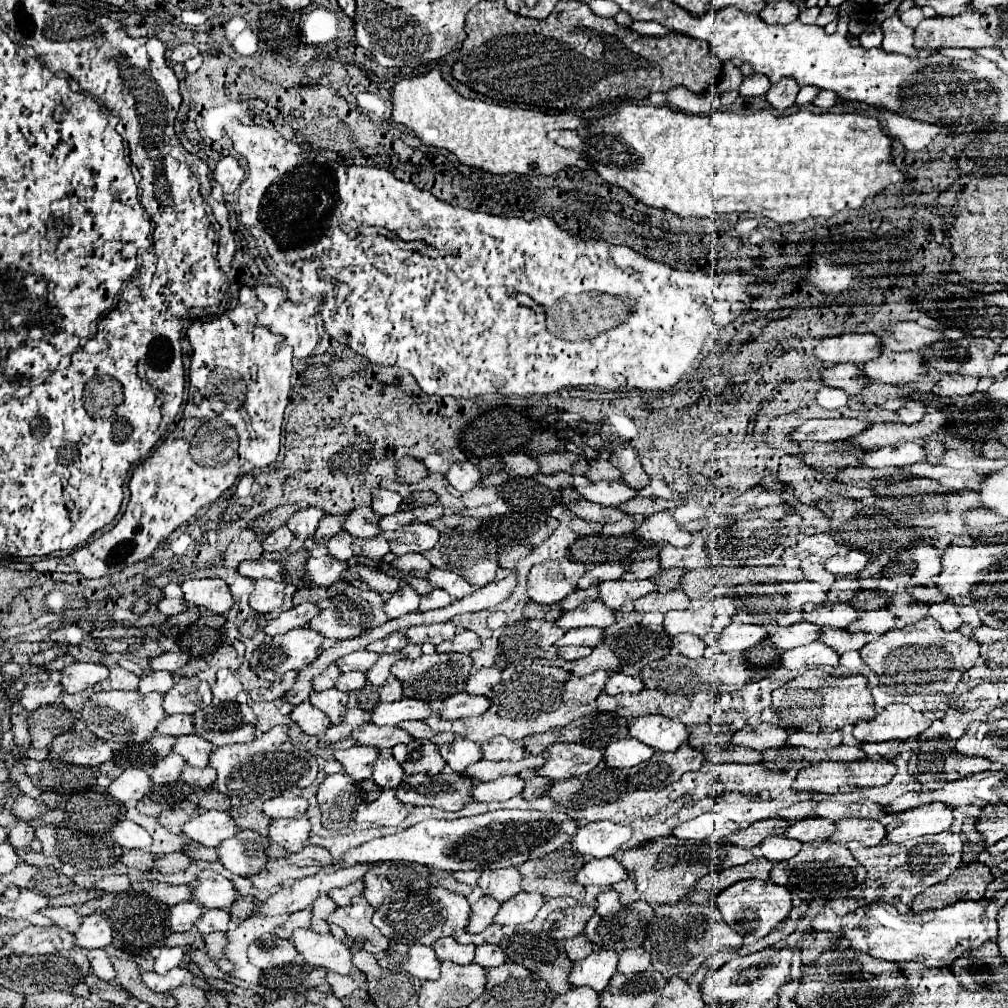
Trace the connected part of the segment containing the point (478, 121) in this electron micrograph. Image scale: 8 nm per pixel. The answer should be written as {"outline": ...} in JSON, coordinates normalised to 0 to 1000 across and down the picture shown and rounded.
{"outline":[[[429,68],[421,74],[399,78],[389,88],[389,118],[399,118],[399,124],[409,128],[421,144],[431,144],[448,150],[458,162],[476,166],[484,172],[514,172],[514,174],[548,174],[554,172],[560,166],[571,164],[575,168],[583,168],[583,160],[577,156],[571,148],[560,148],[554,146],[550,140],[546,140],[542,134],[548,128],[569,128],[573,124],[579,124],[579,118],[565,112],[556,114],[544,114],[528,108],[516,108],[516,106],[498,105],[493,102],[477,100],[476,98],[462,98],[458,96],[437,72],[437,68]]]}

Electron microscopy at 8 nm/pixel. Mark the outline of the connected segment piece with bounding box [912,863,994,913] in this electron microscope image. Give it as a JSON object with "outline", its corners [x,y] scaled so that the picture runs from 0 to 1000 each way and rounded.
{"outline":[[[964,856],[964,858],[954,858],[950,860],[938,874],[929,876],[909,888],[905,896],[907,906],[915,906],[919,902],[935,902],[946,894],[970,894],[976,890],[976,884],[980,876],[986,870],[982,868],[982,862],[974,856]]]}

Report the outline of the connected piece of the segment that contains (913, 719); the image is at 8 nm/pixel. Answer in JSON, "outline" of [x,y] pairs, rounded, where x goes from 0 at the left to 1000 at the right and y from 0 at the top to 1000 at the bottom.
{"outline":[[[881,699],[875,703],[865,715],[851,715],[847,719],[847,731],[851,735],[883,735],[883,733],[903,733],[921,723],[929,713],[933,713],[933,705],[907,705],[901,699]]]}

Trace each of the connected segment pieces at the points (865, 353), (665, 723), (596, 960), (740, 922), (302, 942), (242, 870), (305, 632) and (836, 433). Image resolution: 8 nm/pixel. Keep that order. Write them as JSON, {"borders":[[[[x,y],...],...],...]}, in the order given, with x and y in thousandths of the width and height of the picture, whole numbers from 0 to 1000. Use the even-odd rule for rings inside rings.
{"borders":[[[[867,330],[859,332],[831,332],[819,334],[810,342],[810,354],[817,360],[859,360],[875,350],[873,334]]],[[[639,709],[625,715],[625,731],[651,745],[671,745],[683,733],[683,723],[673,713],[659,709]]],[[[589,941],[587,947],[583,947],[579,953],[571,953],[569,961],[565,965],[565,975],[569,979],[587,979],[589,983],[597,985],[605,971],[611,967],[613,959],[613,945],[611,943],[599,943]]],[[[732,874],[728,878],[724,878],[724,882],[718,882],[716,886],[710,888],[710,900],[714,902],[718,914],[734,928],[750,928],[750,930],[758,930],[762,928],[772,916],[776,916],[778,912],[782,912],[782,906],[786,904],[786,886],[776,880],[770,878],[766,874]]],[[[296,922],[290,928],[290,936],[310,959],[323,959],[325,963],[333,963],[337,967],[345,967],[351,961],[349,943],[345,938],[327,926],[319,928],[310,922]]],[[[236,824],[230,832],[224,832],[216,840],[218,856],[234,868],[254,868],[260,866],[266,848],[264,842],[268,840],[266,830],[256,828],[254,824]]],[[[296,622],[282,630],[274,630],[252,646],[248,662],[256,672],[276,678],[284,666],[298,666],[308,660],[317,650],[321,634],[319,628],[308,622]]],[[[804,416],[798,422],[794,422],[788,430],[788,438],[839,438],[855,428],[859,428],[863,422],[861,416]]]]}

